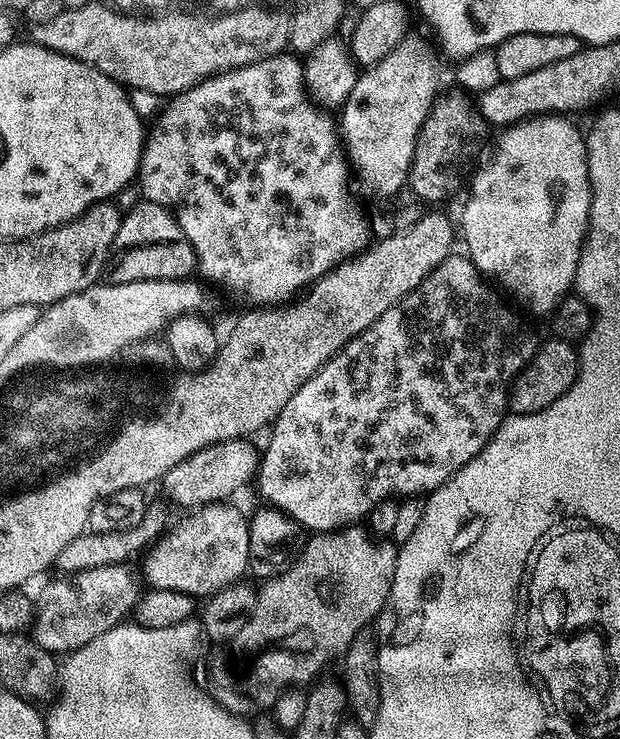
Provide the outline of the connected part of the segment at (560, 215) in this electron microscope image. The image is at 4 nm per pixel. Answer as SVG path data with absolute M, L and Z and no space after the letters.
M545 114L505 127L492 161L485 168L475 169L470 180L472 193L458 218L459 231L464 231L464 244L468 247L466 255L473 266L505 293L513 292L530 311L545 317L555 313L564 297L573 291L592 209L586 136L568 120L571 119L560 114Z

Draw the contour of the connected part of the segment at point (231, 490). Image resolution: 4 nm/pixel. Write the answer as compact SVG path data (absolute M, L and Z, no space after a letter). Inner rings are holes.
M237 438L235 440L222 440L218 444L212 444L208 448L198 450L194 454L190 454L182 462L178 462L174 466L170 466L170 470L166 470L166 474L162 477L162 485L164 484L164 492L176 504L188 508L184 510L195 510L205 504L215 504L217 502L227 501L232 495L243 486L244 483L251 481L255 477L260 467L261 453L258 448L252 445L253 441L248 438Z

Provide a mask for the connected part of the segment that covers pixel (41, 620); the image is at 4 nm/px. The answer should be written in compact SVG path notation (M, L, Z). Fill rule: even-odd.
M128 564L98 566L94 570L64 574L59 578L61 580L50 581L41 590L40 596L38 595L34 621L36 644L53 654L77 652L79 648L86 646L86 642L94 642L94 638L98 638L98 634L106 634L106 630L117 628L119 624L125 623L131 617L128 615L131 612L133 615L137 611L142 595L142 587L140 588L140 582L142 584L141 577Z

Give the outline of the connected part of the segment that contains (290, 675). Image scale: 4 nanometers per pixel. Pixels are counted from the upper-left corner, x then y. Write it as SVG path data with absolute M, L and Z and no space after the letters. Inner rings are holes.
M360 526L309 535L302 551L291 561L293 564L273 580L259 585L254 610L246 626L242 626L227 645L228 653L209 662L208 695L233 715L253 718L259 712L267 713L281 692L311 685L321 675L319 672L331 660L339 661L354 640L367 629L364 627L384 611L392 594L397 551L397 545L391 539L373 539Z

